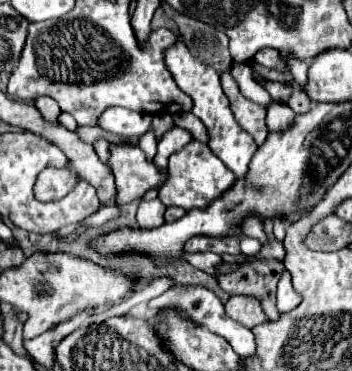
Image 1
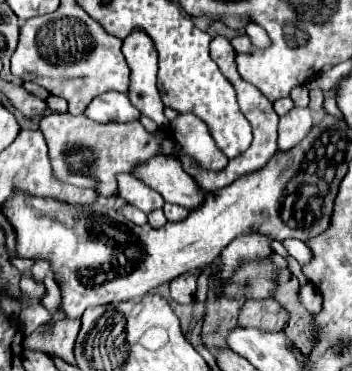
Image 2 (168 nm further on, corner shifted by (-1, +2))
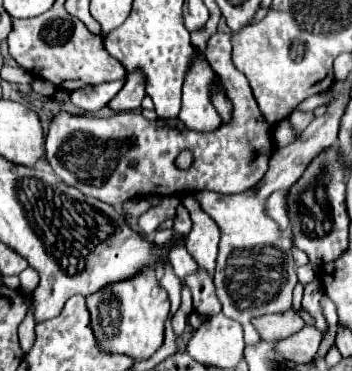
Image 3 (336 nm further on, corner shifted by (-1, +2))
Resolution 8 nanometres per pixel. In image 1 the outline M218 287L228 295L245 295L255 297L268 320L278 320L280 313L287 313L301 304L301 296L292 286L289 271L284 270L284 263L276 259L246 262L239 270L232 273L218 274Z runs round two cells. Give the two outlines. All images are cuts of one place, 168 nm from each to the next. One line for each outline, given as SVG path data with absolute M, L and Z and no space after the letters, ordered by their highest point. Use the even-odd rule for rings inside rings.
M276 259L246 262L239 270L218 274L218 287L228 295L255 297L268 320L278 320L276 288L283 271L284 263Z
M289 271L280 273L276 288L276 307L280 313L287 313L301 304L301 296L296 294L292 286Z

